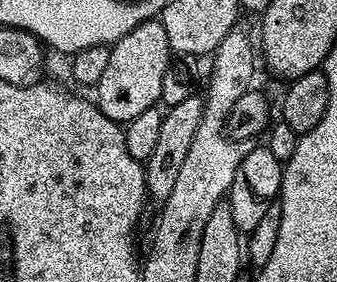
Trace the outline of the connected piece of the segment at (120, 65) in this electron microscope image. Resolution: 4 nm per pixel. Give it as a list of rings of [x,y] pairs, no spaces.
[[[151,19],[142,21],[135,29],[128,31],[128,35],[109,46],[109,51],[108,68],[104,75],[100,75],[96,86],[96,104],[101,113],[108,115],[108,119],[125,123],[161,102],[160,87],[164,71],[168,71],[172,50],[161,20]]]

